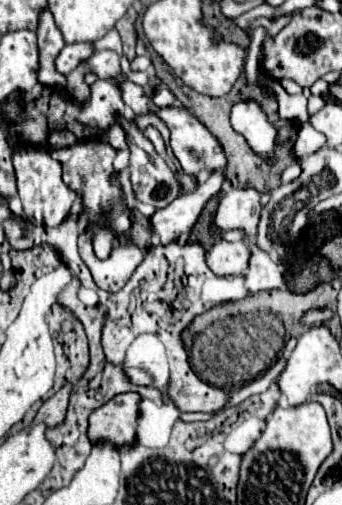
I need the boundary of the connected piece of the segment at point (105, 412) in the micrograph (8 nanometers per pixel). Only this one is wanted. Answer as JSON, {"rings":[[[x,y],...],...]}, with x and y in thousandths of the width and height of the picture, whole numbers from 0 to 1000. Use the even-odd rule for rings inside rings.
{"rings":[[[401,776],[330,784],[260,824],[260,867],[272,875],[307,871],[336,883],[395,875],[406,796],[412,784]]]}

